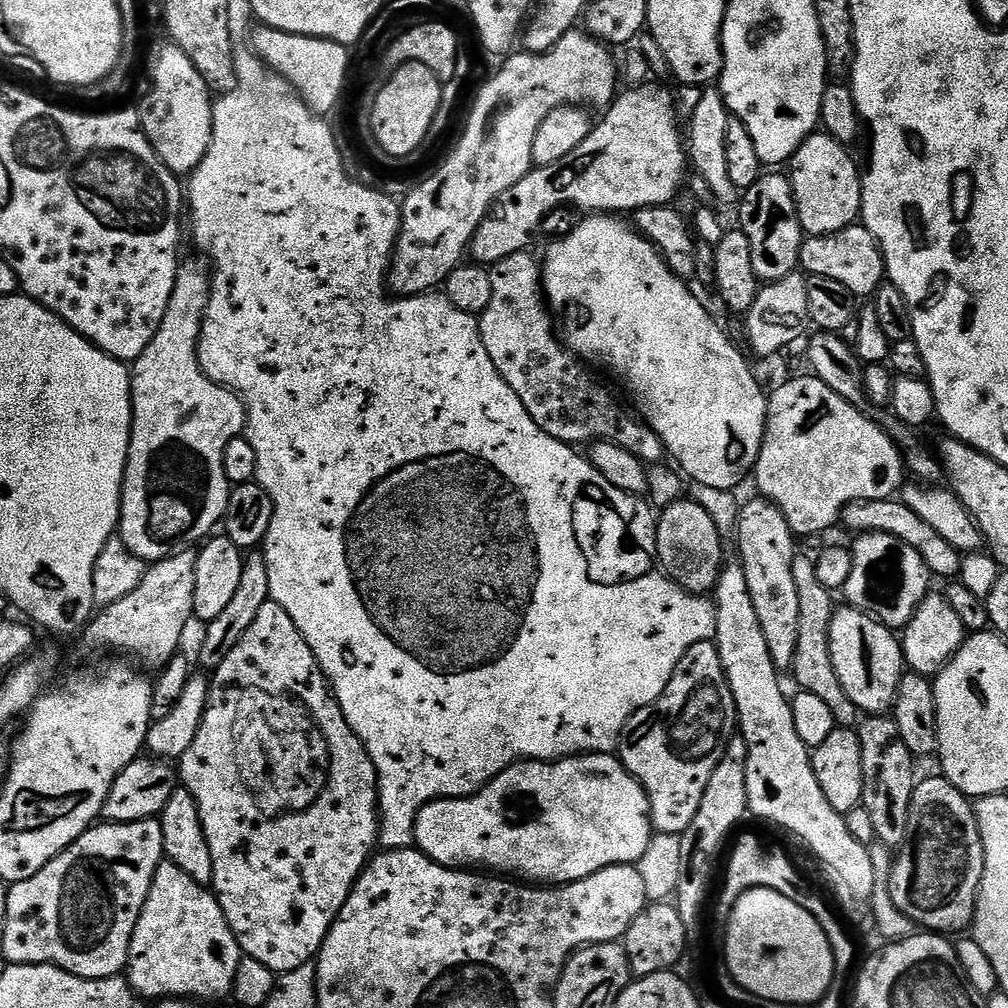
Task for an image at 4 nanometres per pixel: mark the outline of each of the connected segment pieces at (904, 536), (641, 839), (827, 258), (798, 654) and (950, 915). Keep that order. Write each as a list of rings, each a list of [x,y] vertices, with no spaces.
[[[899,499],[859,500],[848,504],[842,513],[842,524],[845,524],[852,534],[881,532],[914,546],[914,550],[918,550],[922,562],[926,562],[929,573],[933,577],[941,576],[944,582],[951,581],[960,575],[962,553],[954,550],[954,546],[950,546],[950,542],[946,542],[946,538],[942,538],[942,534],[936,533],[927,522],[922,522],[922,518],[918,518],[918,514],[914,514],[914,510],[910,510],[906,505],[900,503]]]
[[[581,754],[563,760],[512,764],[472,796],[431,800],[416,816],[415,847],[436,864],[487,870],[536,886],[572,884],[615,864],[635,864],[646,854],[654,829],[644,788],[612,754]]]
[[[860,222],[829,236],[805,239],[800,251],[799,267],[808,276],[834,278],[834,282],[842,282],[842,286],[846,286],[846,290],[850,290],[857,298],[871,297],[886,280],[880,244]]]
[[[796,555],[792,569],[794,587],[798,590],[798,646],[794,650],[790,669],[791,675],[796,675],[795,687],[801,692],[815,694],[829,708],[830,714],[834,714],[837,725],[855,725],[858,720],[858,709],[854,702],[850,702],[850,694],[842,690],[842,682],[838,682],[838,674],[830,658],[830,622],[837,610],[837,605],[832,604],[834,594],[829,588],[822,586],[822,582],[818,582],[816,562],[811,555]]]
[[[942,774],[928,776],[925,780],[923,777],[912,791],[906,840],[892,861],[892,880],[888,885],[894,906],[929,933],[952,934],[948,932],[960,932],[963,928],[965,931],[976,917],[976,896],[980,893],[983,873],[984,847],[973,801]]]

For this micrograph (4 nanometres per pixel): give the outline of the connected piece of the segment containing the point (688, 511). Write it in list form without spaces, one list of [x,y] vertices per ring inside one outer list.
[[[688,499],[676,500],[659,513],[656,522],[656,559],[664,575],[669,580],[673,580],[680,588],[684,588],[687,592],[693,594],[708,594],[715,589],[720,577],[720,569],[726,563],[724,544],[720,541],[722,533],[720,525],[714,522],[711,511],[705,505],[703,508],[698,501]]]

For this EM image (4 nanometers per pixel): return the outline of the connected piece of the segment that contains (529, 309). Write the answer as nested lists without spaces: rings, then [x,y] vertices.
[[[525,250],[510,254],[510,258],[498,262],[491,269],[494,298],[490,298],[490,306],[478,317],[482,342],[486,346],[486,354],[490,354],[490,362],[494,362],[498,374],[502,374],[510,390],[514,390],[514,394],[522,398],[522,406],[526,406],[530,418],[534,418],[534,422],[538,422],[538,426],[546,430],[550,438],[558,438],[562,443],[573,446],[591,446],[605,440],[622,446],[622,450],[630,450],[630,454],[644,461],[645,465],[655,466],[661,463],[665,459],[666,449],[663,442],[652,433],[652,429],[635,415],[627,416],[620,409],[619,402],[587,372],[589,369],[568,351],[558,336],[556,341],[556,336],[552,333],[553,317],[542,287],[542,264],[530,253],[531,251]]]

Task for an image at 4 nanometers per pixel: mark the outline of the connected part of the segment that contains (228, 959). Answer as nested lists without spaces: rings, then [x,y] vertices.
[[[168,859],[161,860],[130,942],[126,979],[132,991],[148,1002],[159,1002],[165,998],[187,998],[197,1002],[220,1000],[223,996],[228,998],[231,997],[234,974],[238,974],[241,959],[236,936],[222,914],[215,891],[194,882],[186,870],[178,870],[178,866]]]

